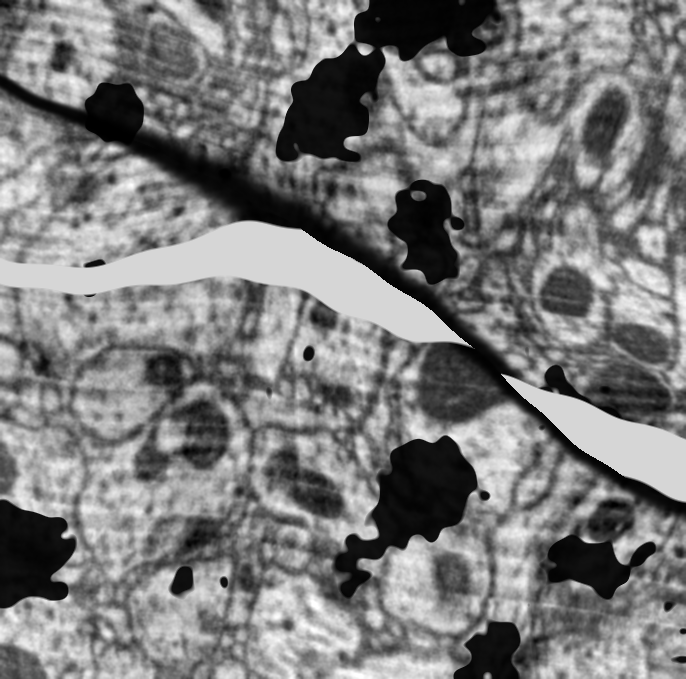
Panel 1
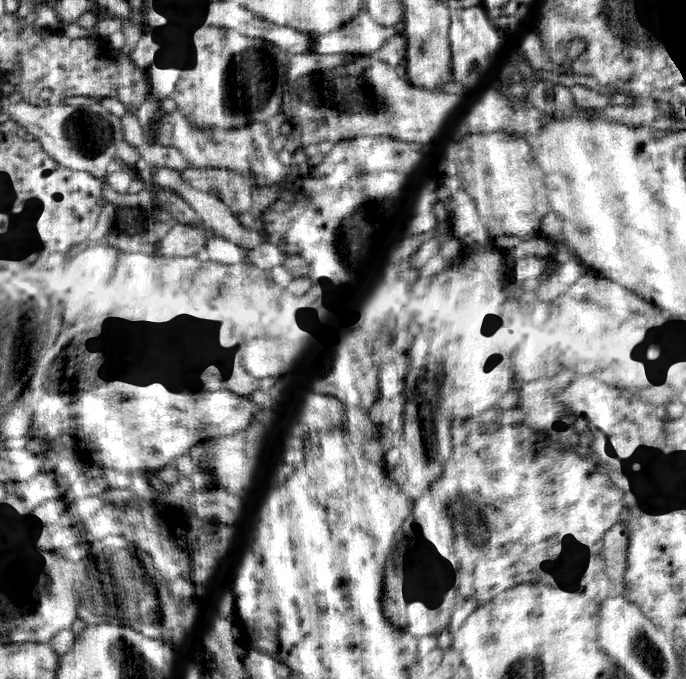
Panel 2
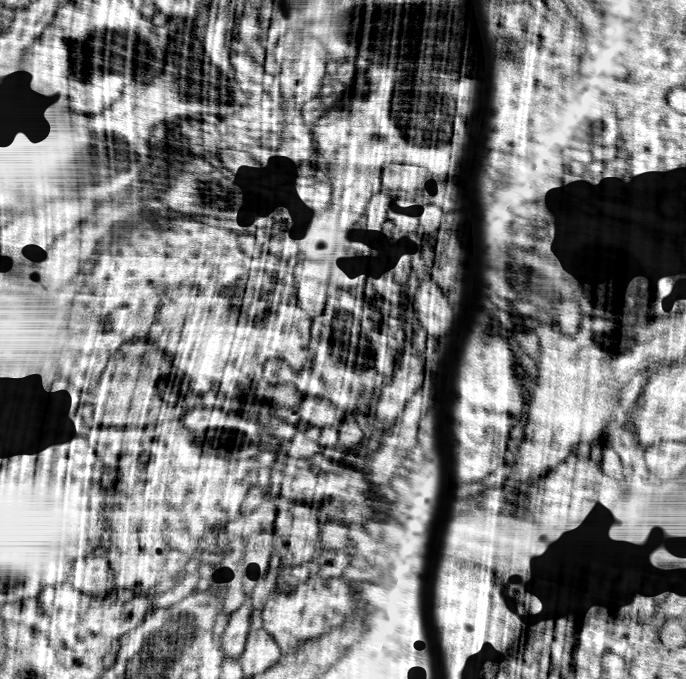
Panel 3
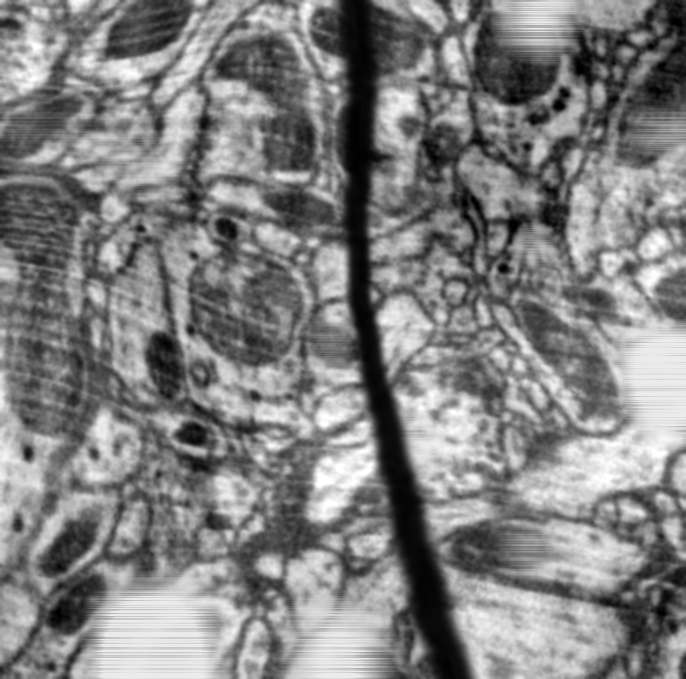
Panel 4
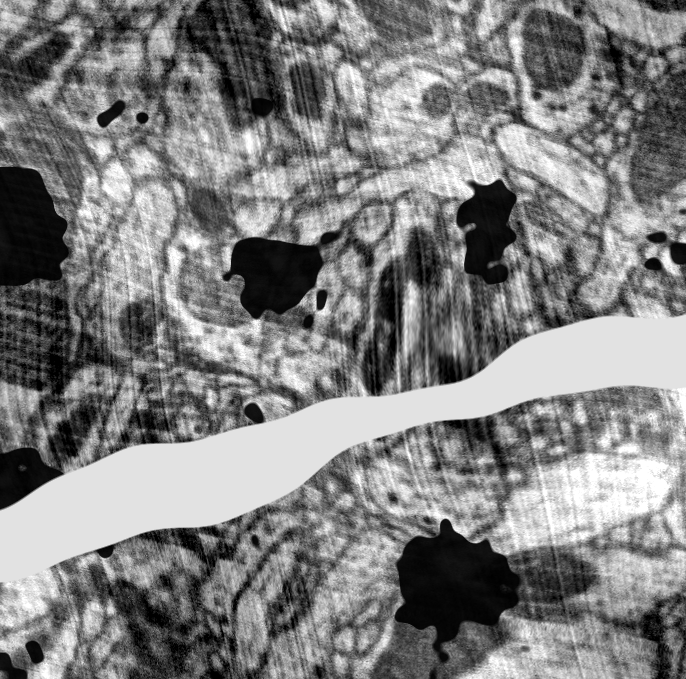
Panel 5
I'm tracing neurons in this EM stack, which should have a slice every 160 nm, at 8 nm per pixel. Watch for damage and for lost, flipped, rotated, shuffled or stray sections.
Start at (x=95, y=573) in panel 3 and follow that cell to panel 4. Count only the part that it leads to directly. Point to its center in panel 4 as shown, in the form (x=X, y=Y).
(x=130, y=536)

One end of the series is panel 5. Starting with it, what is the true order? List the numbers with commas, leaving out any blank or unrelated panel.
5, 4, 3, 2, 1

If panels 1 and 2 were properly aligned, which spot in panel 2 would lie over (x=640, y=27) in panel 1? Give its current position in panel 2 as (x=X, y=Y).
(x=20, y=129)

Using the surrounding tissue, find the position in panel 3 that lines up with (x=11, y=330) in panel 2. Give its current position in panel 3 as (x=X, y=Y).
(x=458, y=28)

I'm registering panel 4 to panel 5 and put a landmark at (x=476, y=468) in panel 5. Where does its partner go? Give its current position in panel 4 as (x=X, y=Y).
(x=459, y=419)

